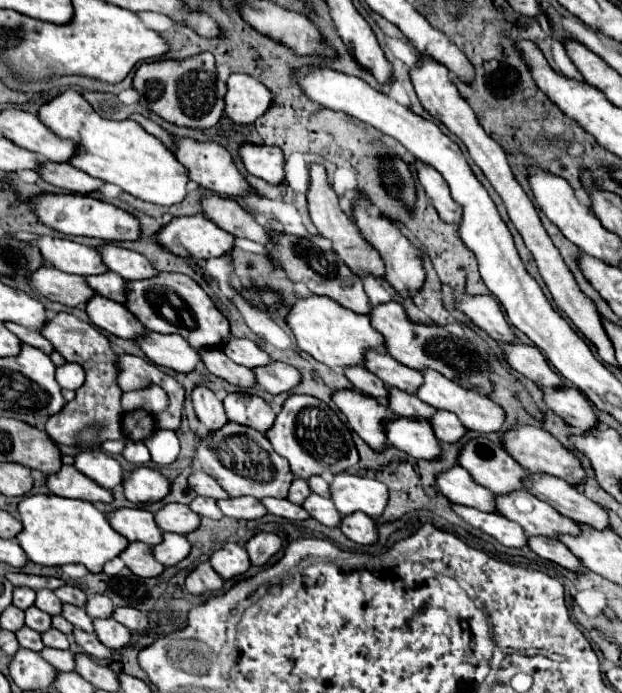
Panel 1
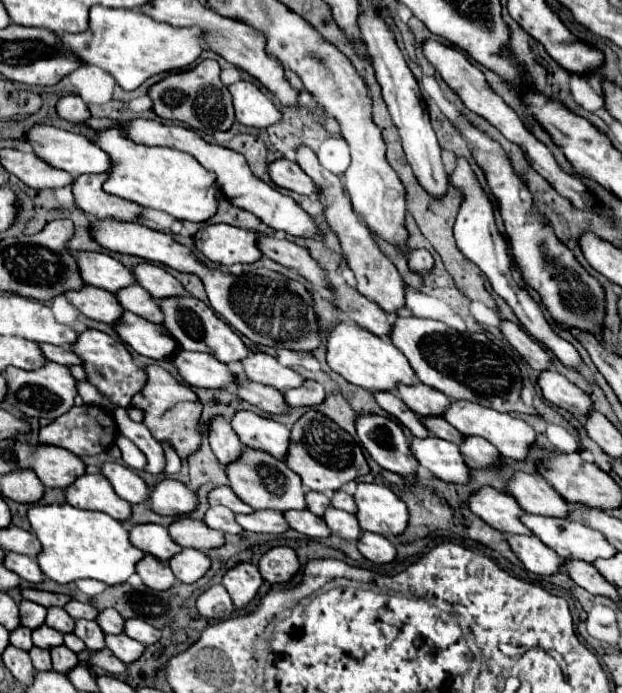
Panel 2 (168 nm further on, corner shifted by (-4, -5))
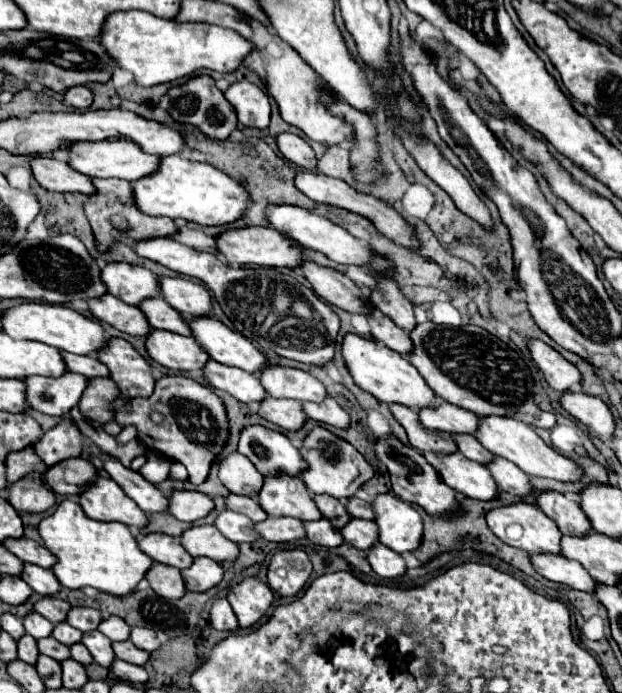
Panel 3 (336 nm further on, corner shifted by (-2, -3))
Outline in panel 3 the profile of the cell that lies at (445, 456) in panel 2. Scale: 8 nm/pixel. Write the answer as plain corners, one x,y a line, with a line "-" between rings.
461,452
437,454
437,460
441,464
439,474
443,482
453,490
477,500
491,500
497,496
499,488
491,480
489,470
483,468
483,464
467,460
465,456
461,456

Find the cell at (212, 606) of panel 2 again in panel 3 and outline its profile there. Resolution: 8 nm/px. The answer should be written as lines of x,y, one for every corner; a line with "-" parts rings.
219,598
213,602
211,612
209,612
209,620
211,620
211,626
217,630
233,632
239,628
239,622
237,622
235,612
233,612
231,604
227,602
227,598

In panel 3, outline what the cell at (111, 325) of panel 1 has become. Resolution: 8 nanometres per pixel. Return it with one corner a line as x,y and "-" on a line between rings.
149,330
145,348
155,362
179,372
201,370
209,360
209,356
201,352
201,346
191,336
181,336
169,330

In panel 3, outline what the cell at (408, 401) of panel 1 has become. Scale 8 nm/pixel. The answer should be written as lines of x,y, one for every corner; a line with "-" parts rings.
451,434
451,436
455,440
455,444
457,444
457,450
465,458
481,462
481,464
487,464
493,458
493,454
489,450
481,448
481,444
477,444
477,440
473,440
473,436
469,436
469,434

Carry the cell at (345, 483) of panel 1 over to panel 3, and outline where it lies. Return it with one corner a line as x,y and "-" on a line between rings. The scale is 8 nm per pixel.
377,494
371,506
377,514
373,522
379,528
381,544
399,554
417,548
423,532
423,522
419,512
409,502
391,494

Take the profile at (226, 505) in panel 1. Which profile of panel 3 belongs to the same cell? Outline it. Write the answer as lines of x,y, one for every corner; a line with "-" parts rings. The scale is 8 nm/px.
269,516
263,522
257,522
255,530
269,542
291,542
295,538
305,536
301,520
289,518
289,516
285,516
285,518

